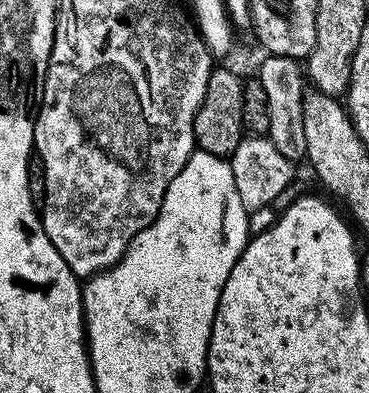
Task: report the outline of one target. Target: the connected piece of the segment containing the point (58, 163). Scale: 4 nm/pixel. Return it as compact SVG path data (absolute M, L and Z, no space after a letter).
M196 29L185 30L189 41L186 52L183 49L160 52L158 62L154 61L154 55L146 52L146 65L138 65L138 61L130 58L130 53L118 53L118 49L106 49L106 53L102 53L102 49L94 45L94 41L78 41L78 45L70 45L66 37L54 37L54 49L50 53L50 62L46 68L46 82L36 110L33 152L37 160L38 157L42 160L42 173L46 176L46 202L43 205L41 202L40 205L42 226L48 239L52 239L56 251L60 251L64 263L68 263L68 267L80 279L89 279L94 274L102 272L103 269L111 269L124 256L127 247L130 246L130 240L140 231L144 231L144 227L154 222L172 179L180 175L188 159L196 152L194 120L198 109L204 103L204 91L208 91L210 70L215 68L216 61L210 48L202 42L202 34Z

